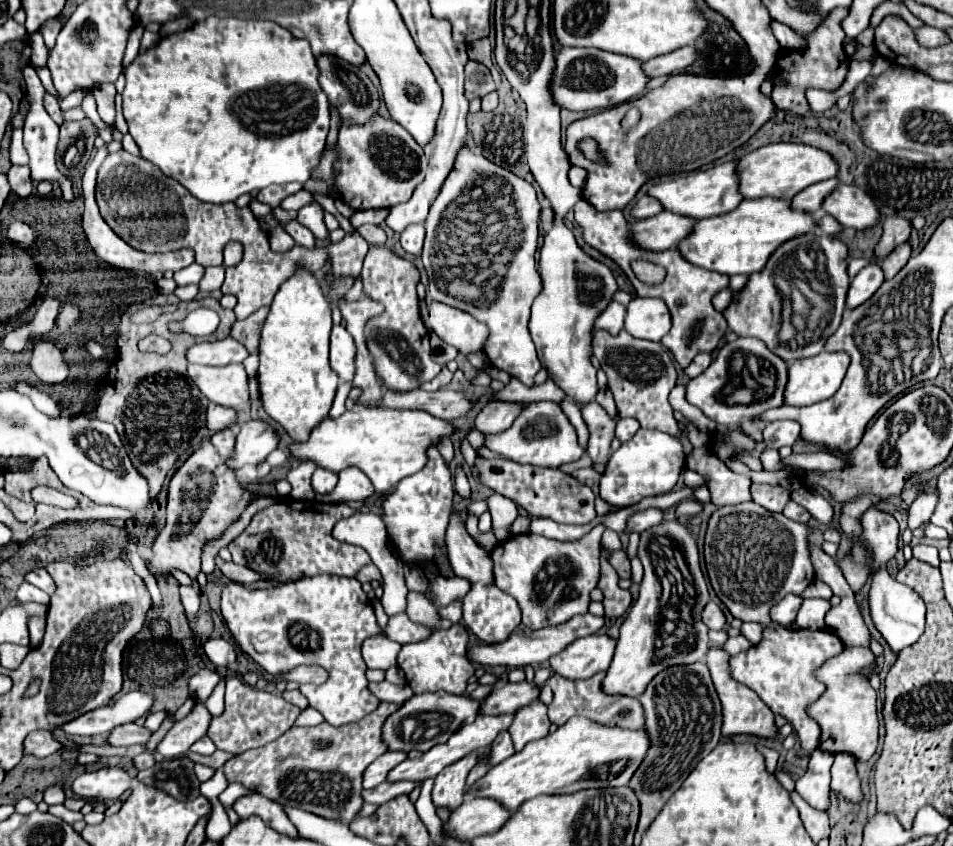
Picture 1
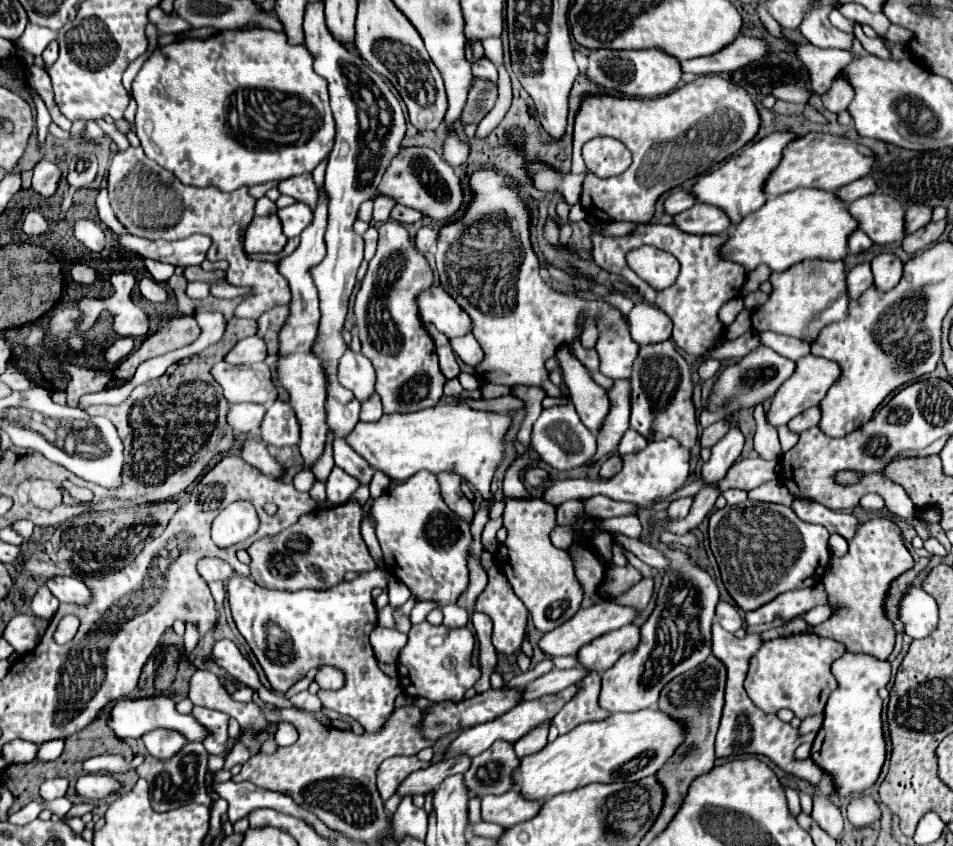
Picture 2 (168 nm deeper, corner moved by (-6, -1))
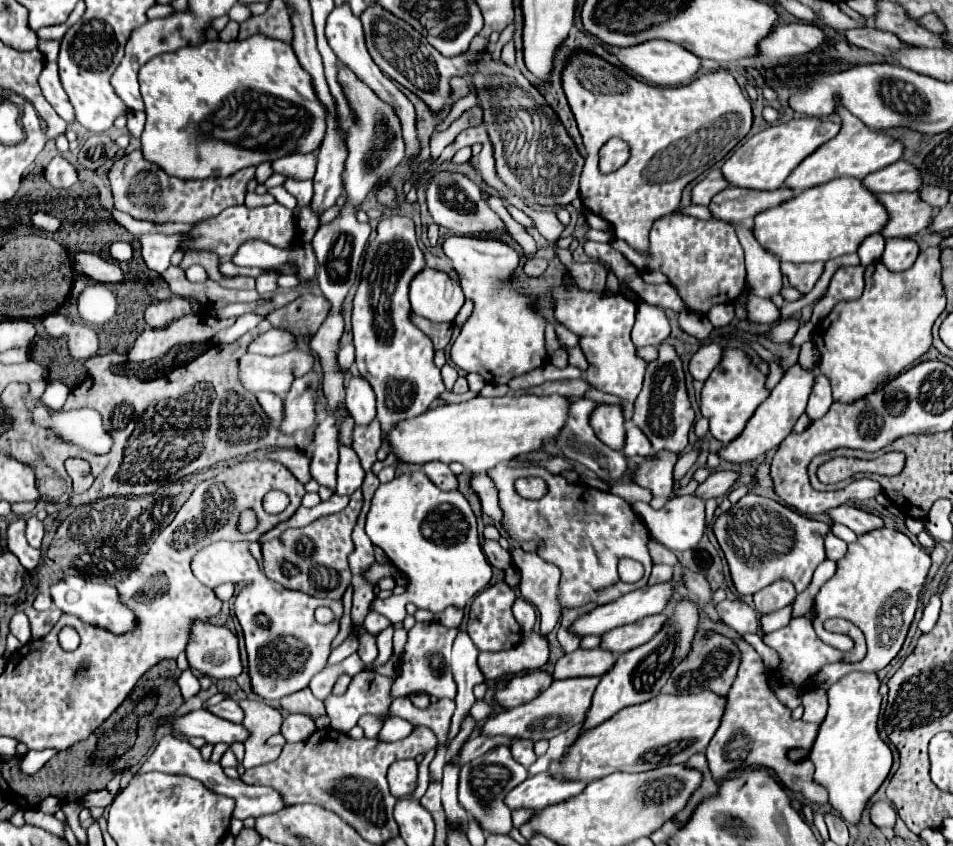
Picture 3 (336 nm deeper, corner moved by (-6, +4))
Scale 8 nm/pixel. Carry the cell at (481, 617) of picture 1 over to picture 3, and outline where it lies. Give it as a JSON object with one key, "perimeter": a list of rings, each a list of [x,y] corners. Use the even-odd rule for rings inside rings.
{"perimeter":[[[498,581],[492,587],[486,587],[480,595],[474,597],[468,613],[470,617],[468,635],[480,651],[504,651],[504,649],[512,649],[522,641],[522,627],[516,623],[512,615],[514,599],[516,599],[516,593],[504,581]]]}

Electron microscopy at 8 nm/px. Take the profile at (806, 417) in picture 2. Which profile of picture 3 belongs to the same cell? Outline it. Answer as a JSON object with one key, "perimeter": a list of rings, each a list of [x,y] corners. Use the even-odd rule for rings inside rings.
{"perimeter":[[[816,373],[814,377],[814,387],[812,387],[812,393],[810,393],[810,401],[808,401],[808,407],[806,407],[806,413],[808,417],[814,421],[814,419],[820,419],[826,415],[826,411],[830,409],[832,405],[832,387],[828,383],[828,377]]]}

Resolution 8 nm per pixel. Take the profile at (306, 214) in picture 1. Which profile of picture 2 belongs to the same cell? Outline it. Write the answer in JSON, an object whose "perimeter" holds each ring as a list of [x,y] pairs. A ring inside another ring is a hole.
{"perimeter":[[[300,174],[300,176],[292,176],[284,182],[278,184],[280,194],[292,196],[294,200],[300,200],[304,204],[308,204],[312,210],[316,210],[316,198],[318,198],[318,190],[314,186],[312,174]]]}

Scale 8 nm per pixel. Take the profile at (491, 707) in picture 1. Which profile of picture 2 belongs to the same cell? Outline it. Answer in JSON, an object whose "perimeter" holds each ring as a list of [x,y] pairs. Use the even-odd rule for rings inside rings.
{"perimeter":[[[580,666],[570,668],[570,670],[552,670],[546,672],[544,676],[536,678],[534,682],[530,682],[524,692],[522,692],[522,700],[536,700],[542,698],[544,694],[556,694],[572,684],[576,684],[580,678],[584,678],[588,672]]]}

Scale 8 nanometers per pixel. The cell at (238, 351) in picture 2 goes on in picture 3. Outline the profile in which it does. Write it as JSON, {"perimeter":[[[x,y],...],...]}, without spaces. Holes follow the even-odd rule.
{"perimeter":[[[270,329],[262,333],[256,341],[250,345],[250,353],[260,355],[280,355],[286,351],[292,351],[296,347],[296,337],[286,329]]]}

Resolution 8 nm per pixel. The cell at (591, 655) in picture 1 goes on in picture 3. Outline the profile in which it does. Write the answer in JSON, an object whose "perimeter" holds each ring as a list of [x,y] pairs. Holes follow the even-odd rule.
{"perimeter":[[[658,613],[658,615],[644,617],[636,623],[616,627],[616,629],[602,635],[602,645],[600,647],[608,649],[612,653],[630,651],[634,647],[640,647],[640,645],[648,643],[656,635],[656,631],[660,631],[660,627],[664,627],[666,621],[668,621],[668,617],[664,613]]]}

